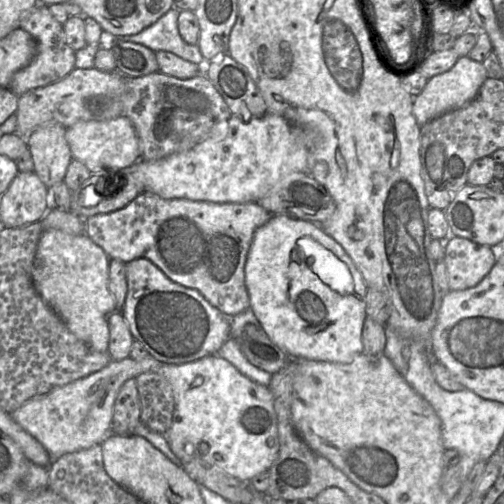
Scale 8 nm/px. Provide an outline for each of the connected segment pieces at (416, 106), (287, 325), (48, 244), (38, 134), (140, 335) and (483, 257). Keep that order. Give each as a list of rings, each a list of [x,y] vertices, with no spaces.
[[[468,56],[459,57],[450,70],[428,79],[422,92],[413,97],[412,113],[417,124],[421,127],[446,112],[468,104],[477,96],[487,77],[487,72],[482,62],[474,61]]]
[[[289,214],[271,215],[270,219],[254,233],[245,264],[245,283],[250,299],[249,309],[253,311],[270,340],[291,358],[348,363],[356,355],[363,353],[362,329],[366,318],[367,284],[345,249],[320,225]]]
[[[57,229],[42,233],[32,266],[37,293],[67,328],[91,349],[108,352],[108,317],[117,311],[109,290],[109,256],[85,233],[72,235]]]
[[[61,124],[43,125],[26,137],[34,161],[34,172],[47,188],[64,181],[73,160],[65,136],[66,129]]]
[[[146,258],[125,263],[127,294],[121,313],[134,340],[139,341],[154,359],[167,364],[184,364],[216,354],[230,338],[228,316],[213,306],[198,290],[184,287],[170,280],[161,269]]]
[[[464,237],[447,241],[444,250],[450,290],[465,290],[480,283],[496,263],[499,246],[481,245]]]

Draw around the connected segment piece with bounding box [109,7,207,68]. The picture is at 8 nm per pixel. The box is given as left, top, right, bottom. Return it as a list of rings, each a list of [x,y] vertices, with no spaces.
[[[173,7],[154,24],[143,29],[141,32],[129,36],[109,37],[109,39],[121,39],[123,41],[141,44],[153,52],[171,52],[188,62],[204,65],[205,68],[207,62],[204,60],[198,45],[186,43],[179,34],[179,14],[180,10]]]

